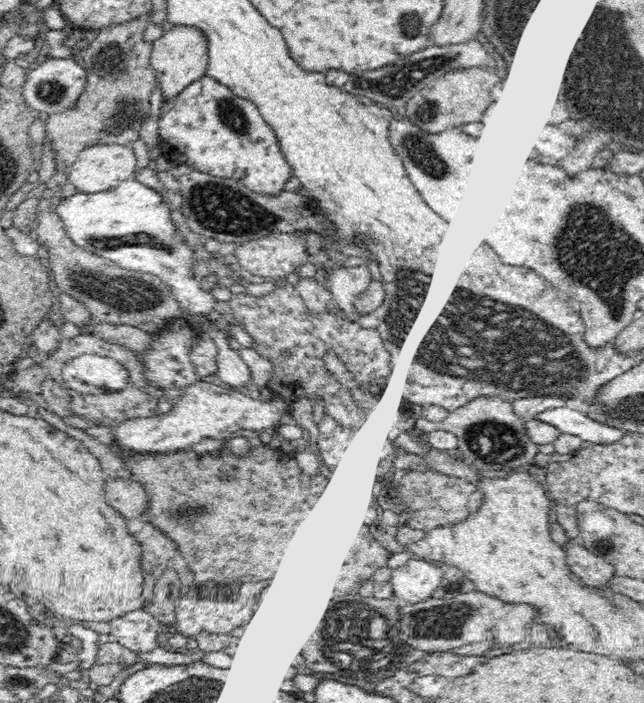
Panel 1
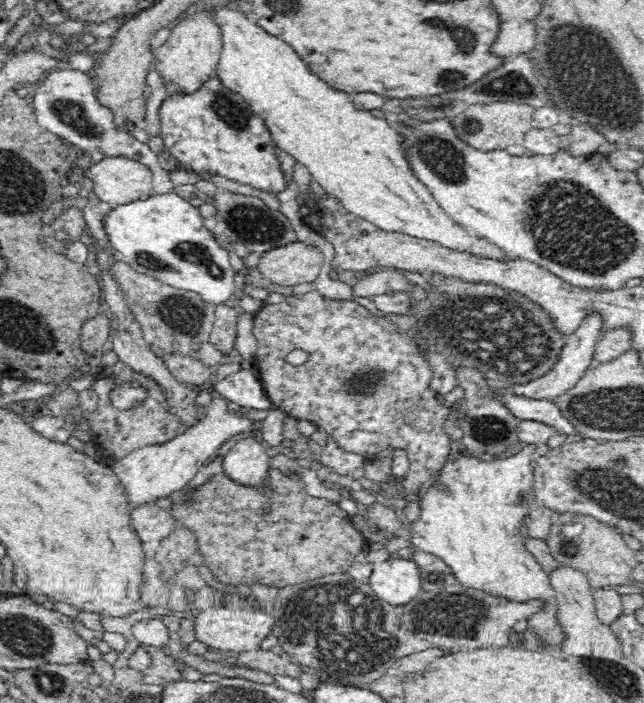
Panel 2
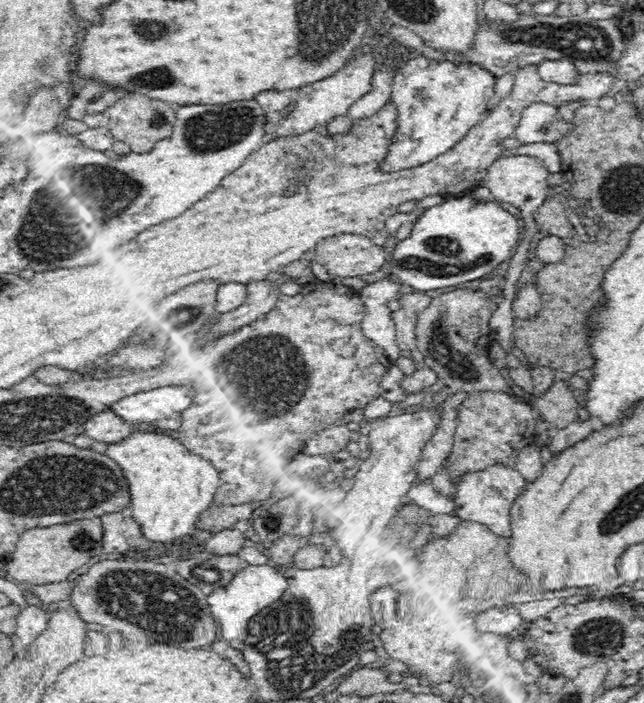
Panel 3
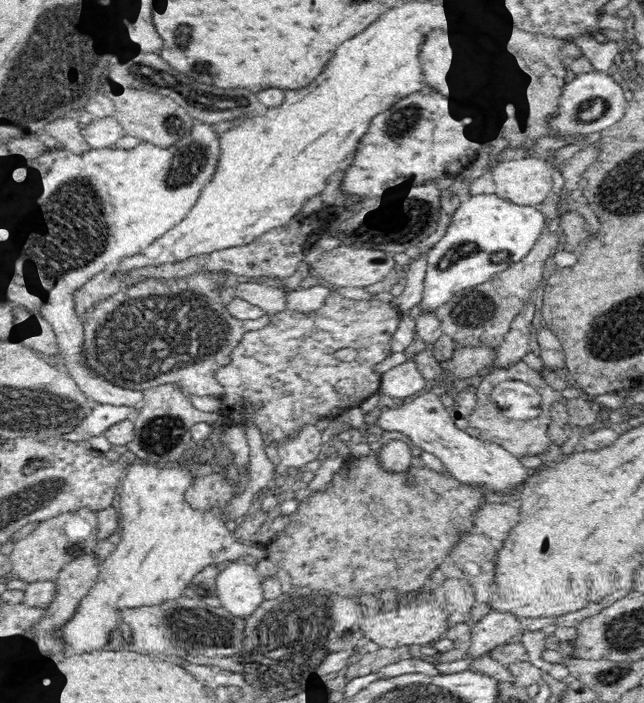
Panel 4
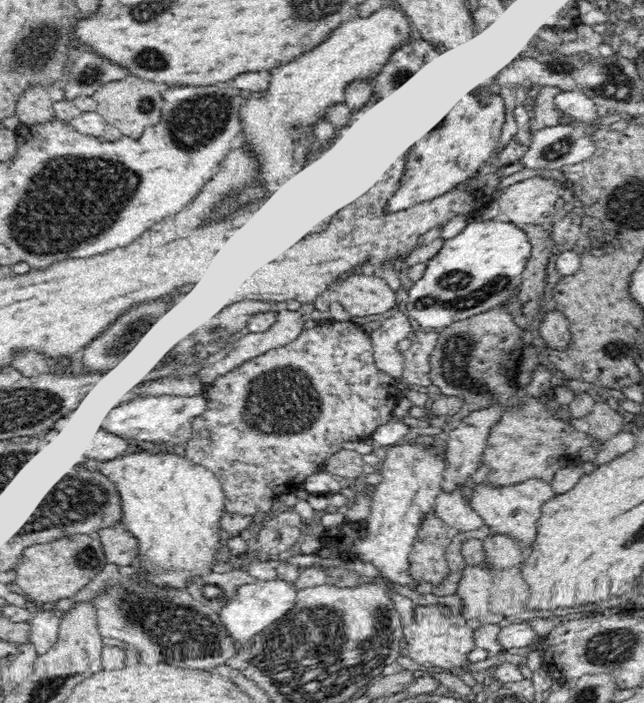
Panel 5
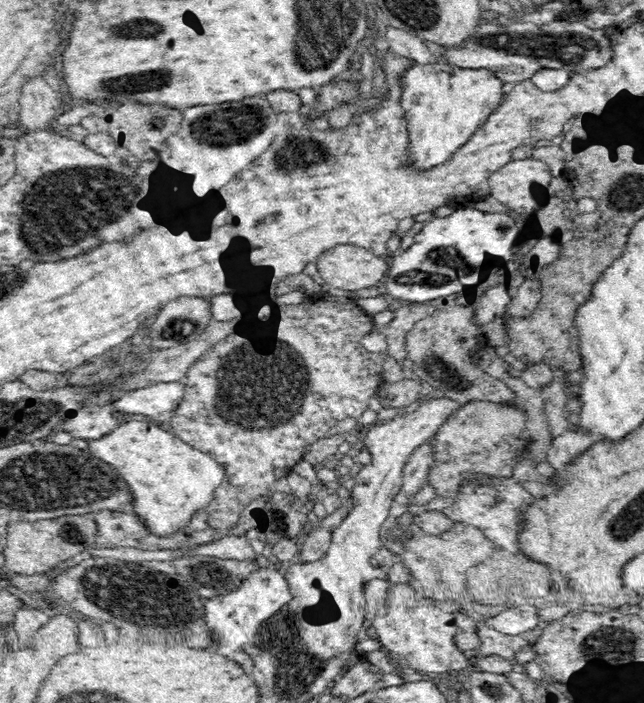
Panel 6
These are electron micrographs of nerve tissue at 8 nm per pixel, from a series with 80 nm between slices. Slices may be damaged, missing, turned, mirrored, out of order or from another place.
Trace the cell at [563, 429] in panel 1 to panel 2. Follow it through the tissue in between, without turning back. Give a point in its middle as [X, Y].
[545, 412]

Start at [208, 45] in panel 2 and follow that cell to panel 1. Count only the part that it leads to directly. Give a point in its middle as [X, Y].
[179, 58]

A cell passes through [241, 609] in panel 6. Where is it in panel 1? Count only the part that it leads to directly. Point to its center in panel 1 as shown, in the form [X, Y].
[415, 580]

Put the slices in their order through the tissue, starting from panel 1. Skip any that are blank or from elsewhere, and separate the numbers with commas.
1, 4, 2, 5, 3, 6

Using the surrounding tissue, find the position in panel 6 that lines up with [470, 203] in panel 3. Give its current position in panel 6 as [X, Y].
[475, 210]

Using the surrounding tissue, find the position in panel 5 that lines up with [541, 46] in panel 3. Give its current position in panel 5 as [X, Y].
[553, 76]

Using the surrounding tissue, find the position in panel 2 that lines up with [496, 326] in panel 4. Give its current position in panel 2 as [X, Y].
[147, 325]

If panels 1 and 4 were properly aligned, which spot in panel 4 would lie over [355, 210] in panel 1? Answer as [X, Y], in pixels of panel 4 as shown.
[251, 230]

